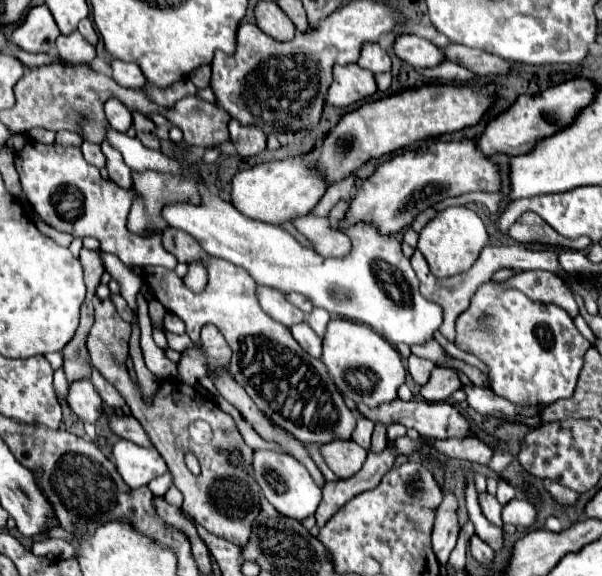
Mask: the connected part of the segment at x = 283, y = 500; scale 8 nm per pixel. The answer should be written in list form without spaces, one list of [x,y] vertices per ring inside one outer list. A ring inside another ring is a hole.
[[[255,450],[251,468],[253,468],[253,478],[259,482],[265,498],[275,506],[279,514],[303,520],[315,512],[321,500],[321,488],[313,482],[311,474],[299,460],[295,460],[289,454],[279,454],[273,450]]]

